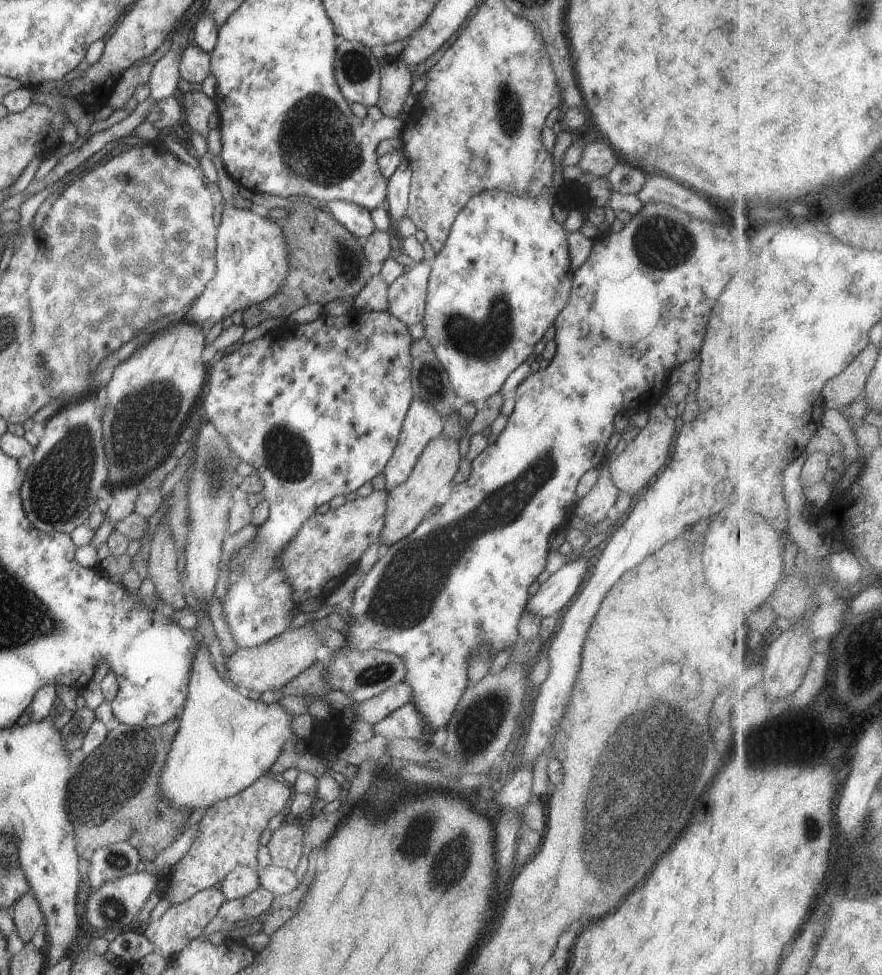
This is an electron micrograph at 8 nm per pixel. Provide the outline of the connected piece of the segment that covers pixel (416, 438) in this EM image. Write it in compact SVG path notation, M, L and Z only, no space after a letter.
M417 395L411 400L407 413L403 420L403 427L400 431L399 441L394 449L392 458L384 467L383 475L385 478L385 490L389 491L392 487L404 482L405 478L412 472L420 453L424 447L437 436L443 433L443 416L427 400Z

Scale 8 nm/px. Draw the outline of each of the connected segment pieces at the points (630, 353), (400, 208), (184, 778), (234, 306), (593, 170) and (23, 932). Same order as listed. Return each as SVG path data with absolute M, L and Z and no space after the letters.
M666 203L643 204L639 212L633 214L631 217L632 218L630 222L625 224L624 228L622 228L620 232L605 232L602 233L595 240L593 240L593 247L591 249L590 255L580 266L580 268L573 271L573 287L572 292L570 293L568 304L566 304L564 310L560 311L560 314L553 322L553 325L556 328L555 341L556 344L558 344L558 352L556 352L556 356L552 358L552 362L550 362L550 366L548 366L548 368L544 368L544 370L538 369L536 373L528 375L527 378L525 378L522 383L520 383L514 390L512 395L515 398L515 407L510 417L508 417L505 428L497 436L496 442L488 445L480 454L478 454L473 460L471 460L471 472L468 480L460 484L453 485L453 491L450 493L450 498L448 498L443 506L441 506L441 508L438 508L438 510L436 510L434 514L430 514L428 517L426 517L426 520L423 520L408 536L401 538L398 542L395 542L394 544L388 546L388 548L384 548L378 561L375 562L372 568L364 575L365 579L363 580L363 583L355 590L352 607L349 610L349 616L351 617L351 620L347 624L348 628L344 636L345 646L341 650L347 649L348 651L369 651L370 649L378 649L379 651L394 652L405 660L408 666L407 680L409 681L410 686L413 690L412 702L416 705L416 708L420 711L420 714L423 716L424 719L425 736L422 739L426 739L431 743L432 736L436 734L437 730L439 728L446 727L449 723L449 720L450 718L452 718L453 715L453 710L456 708L457 702L460 700L461 694L465 691L465 688L467 687L467 672L469 669L468 661L472 654L478 652L478 649L484 643L486 643L491 648L491 653L494 656L496 656L498 651L502 650L502 648L510 646L511 644L515 644L516 639L519 636L519 632L517 631L517 624L519 618L521 617L522 611L527 608L527 602L529 601L530 597L528 594L528 588L530 588L530 584L532 584L532 582L534 582L534 580L536 580L538 576L540 576L540 574L544 572L544 568L547 565L547 556L549 553L548 538L550 538L550 534L552 534L552 532L556 532L562 527L566 529L566 525L568 524L568 522L570 522L570 518L573 516L573 507L575 506L575 503L578 499L575 495L575 488L578 484L579 478L582 478L586 471L600 468L602 464L604 464L604 462L606 461L606 458L609 455L606 445L610 440L610 436L614 434L616 415L629 414L645 409L648 410L659 402L662 394L665 394L668 387L667 375L674 368L678 368L684 362L692 360L693 358L696 358L696 356L699 356L698 350L700 350L700 344L702 344L702 340L704 340L704 334L706 334L706 324L708 324L708 319L710 318L710 316L712 316L712 308L715 305L716 300L718 300L718 296L722 294L724 286L726 286L726 284L730 282L730 278L732 278L732 270L738 270L738 268L744 268L744 270L746 270L746 268L748 268L748 262L750 261L753 248L752 237L748 233L733 233L729 229L729 223L715 223L714 221L709 221L708 219L700 220L699 218L692 218L692 216L690 216L687 212L684 212L679 208L674 208L673 206L670 206Z
M404 158L398 170L389 178L387 184L387 195L385 198L393 235L397 238L404 238L398 232L398 227L404 216L407 215L409 205L410 185L412 169Z
M196 628L199 640L199 652L192 663L188 694L185 707L178 716L178 728L166 755L164 766L159 774L159 791L174 808L207 809L221 800L230 798L248 788L257 778L269 774L272 763L287 747L292 738L292 715L284 712L278 702L268 705L258 697L240 692L231 683L224 681L216 671L210 658L207 645L202 642L202 634Z
M227 205L218 225L216 249L216 276L206 284L206 290L194 301L192 308L182 319L199 324L205 334L219 320L231 316L234 311L244 310L252 303L272 298L282 286L288 274L290 249L278 221L271 222L251 210Z
M596 139L586 144L583 157L577 164L584 173L594 174L597 177L606 177L618 164L617 152L606 139Z
M26 893L14 904L13 921L18 930L20 938L24 943L30 943L36 930L45 924L45 918L38 906L36 897L31 893Z

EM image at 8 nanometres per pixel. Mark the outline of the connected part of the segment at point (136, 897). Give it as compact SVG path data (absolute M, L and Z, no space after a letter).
M136 871L119 879L106 881L98 890L93 891L87 899L85 910L88 924L92 928L96 928L96 930L122 930L122 928L134 927L133 921L139 914L139 910L146 904L146 900L150 898L150 894L156 891L159 882L160 878L147 871Z

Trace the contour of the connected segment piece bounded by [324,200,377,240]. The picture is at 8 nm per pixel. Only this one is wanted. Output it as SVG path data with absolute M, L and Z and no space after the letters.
M330 201L324 205L330 214L354 236L364 240L377 228L367 208L348 201Z

